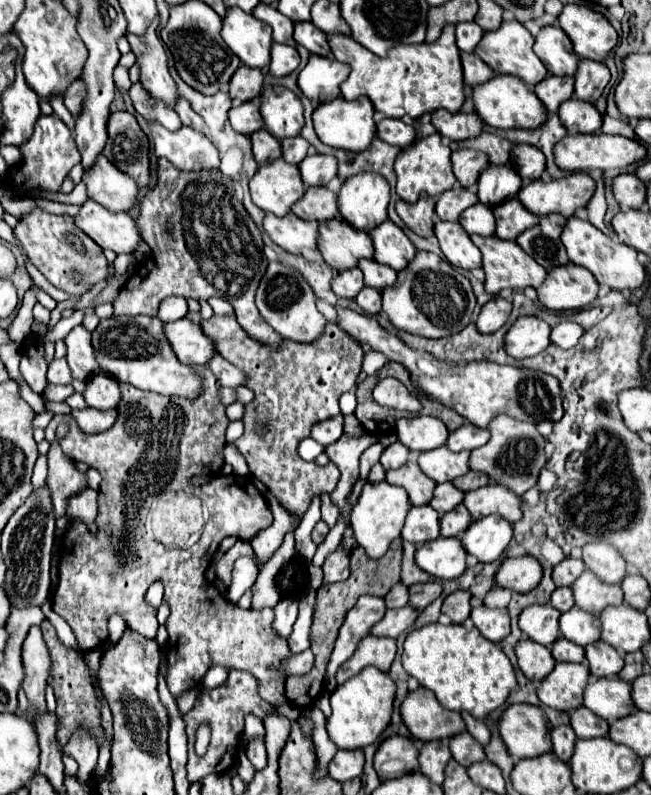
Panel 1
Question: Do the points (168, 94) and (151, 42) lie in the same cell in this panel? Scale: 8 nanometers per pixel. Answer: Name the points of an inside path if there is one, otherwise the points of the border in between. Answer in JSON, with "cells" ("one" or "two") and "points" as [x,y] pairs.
{"cells":"one","points":[[164,90]]}

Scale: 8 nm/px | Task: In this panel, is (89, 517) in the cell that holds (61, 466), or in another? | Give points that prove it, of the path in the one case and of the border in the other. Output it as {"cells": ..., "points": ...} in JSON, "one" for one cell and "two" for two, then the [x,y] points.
{"cells":"two","points":[[66,516],[69,499],[86,491],[88,488]]}

